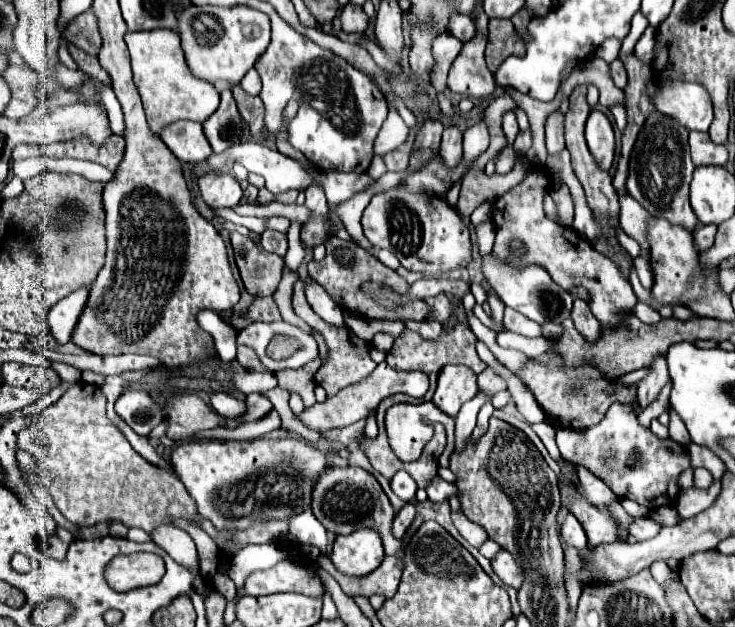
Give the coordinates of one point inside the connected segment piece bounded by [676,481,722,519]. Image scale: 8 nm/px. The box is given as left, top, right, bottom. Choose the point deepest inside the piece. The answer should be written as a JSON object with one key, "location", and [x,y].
{"location":[692,501]}

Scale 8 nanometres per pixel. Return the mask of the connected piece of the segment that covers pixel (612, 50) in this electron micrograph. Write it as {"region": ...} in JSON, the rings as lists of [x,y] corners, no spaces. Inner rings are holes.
{"region":[[[604,41],[598,49],[596,49],[596,55],[602,57],[604,61],[612,61],[618,57],[618,51],[620,51],[620,41]]]}

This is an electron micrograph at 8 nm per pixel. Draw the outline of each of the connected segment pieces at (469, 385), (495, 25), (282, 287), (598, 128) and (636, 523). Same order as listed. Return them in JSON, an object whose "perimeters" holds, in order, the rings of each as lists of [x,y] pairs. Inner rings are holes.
{"perimeters":[[[[444,365],[438,375],[438,387],[434,403],[450,417],[456,417],[458,409],[476,395],[476,373],[464,365]]],[[[490,19],[490,37],[486,45],[486,65],[494,73],[508,55],[524,55],[524,43],[516,35],[512,21]]],[[[284,273],[280,285],[278,285],[276,293],[274,293],[274,301],[276,301],[276,305],[278,305],[278,309],[280,309],[280,315],[282,315],[282,319],[284,319],[286,323],[292,323],[292,325],[300,327],[300,329],[311,335],[312,328],[306,322],[302,321],[302,319],[294,313],[294,309],[292,309],[292,285],[294,285],[294,281],[296,281],[296,275],[298,275],[298,273]]],[[[602,111],[590,113],[588,123],[586,123],[586,141],[588,141],[588,149],[592,151],[592,157],[596,159],[596,163],[600,163],[604,171],[608,171],[614,161],[616,141],[614,141],[612,123]]],[[[636,517],[632,519],[630,527],[628,527],[628,533],[636,539],[636,541],[644,541],[644,539],[650,539],[654,537],[656,533],[660,531],[660,525],[648,517]]]]}

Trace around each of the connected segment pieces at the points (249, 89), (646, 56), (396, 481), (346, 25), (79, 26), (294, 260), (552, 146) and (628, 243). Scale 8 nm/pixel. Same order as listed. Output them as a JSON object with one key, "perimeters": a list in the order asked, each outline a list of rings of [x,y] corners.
{"perimeters":[[[[256,69],[248,71],[248,75],[244,75],[244,79],[240,81],[240,85],[242,85],[242,89],[244,89],[246,93],[258,95],[258,93],[260,93],[260,77],[258,77]]],[[[648,27],[642,37],[636,41],[634,47],[634,55],[640,57],[640,61],[644,61],[646,65],[652,65],[654,61],[654,43],[656,43],[656,29]]],[[[404,470],[398,471],[390,482],[392,491],[402,499],[402,501],[412,501],[418,486],[414,479]]],[[[344,5],[340,11],[340,23],[342,23],[342,31],[344,33],[364,33],[366,25],[368,25],[368,17],[360,7],[354,5]]],[[[84,11],[82,15],[74,17],[66,31],[64,31],[64,41],[70,45],[76,45],[80,49],[84,49],[88,55],[98,55],[100,47],[102,47],[102,37],[98,31],[98,23],[96,23],[96,15],[92,11]]],[[[291,222],[287,233],[288,251],[284,257],[284,266],[291,271],[297,271],[305,256],[300,241],[300,230],[299,224]]],[[[552,111],[546,117],[546,149],[550,155],[564,149],[564,115],[560,111]]],[[[618,226],[617,237],[620,245],[628,252],[632,258],[636,258],[640,255],[639,244],[631,237],[629,237],[620,226]]]]}

